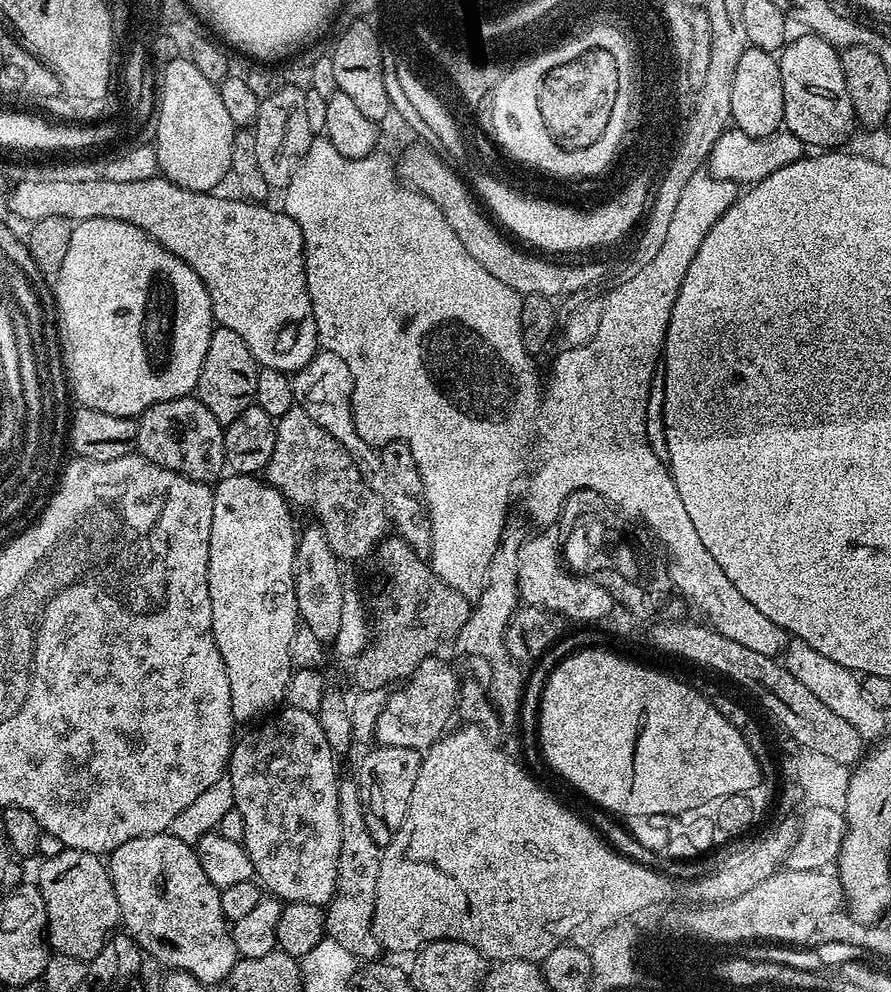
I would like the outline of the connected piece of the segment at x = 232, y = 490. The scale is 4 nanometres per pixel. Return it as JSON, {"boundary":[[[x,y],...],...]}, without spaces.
{"boundary":[[[225,474],[215,481],[212,488],[208,563],[210,614],[214,642],[230,678],[230,710],[236,722],[256,722],[267,717],[285,703],[288,695],[288,683],[294,671],[291,644],[302,624],[295,598],[295,579],[287,572],[287,559],[296,550],[298,537],[298,528],[292,525],[291,514],[284,495],[270,486],[267,479],[255,475]]]}

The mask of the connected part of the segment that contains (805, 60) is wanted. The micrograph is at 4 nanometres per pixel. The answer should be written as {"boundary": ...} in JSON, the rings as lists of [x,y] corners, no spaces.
{"boundary":[[[800,34],[800,36],[795,40],[795,38],[789,39],[785,43],[782,51],[779,53],[778,59],[780,62],[780,73],[782,74],[782,94],[784,95],[784,122],[783,127],[787,131],[792,132],[805,144],[809,149],[812,150],[836,150],[844,144],[852,136],[852,131],[858,128],[858,121],[856,118],[856,111],[854,106],[850,102],[850,94],[846,94],[846,78],[844,77],[844,71],[840,65],[840,52],[838,51],[836,45],[826,42],[820,36],[814,36],[811,34]]]}

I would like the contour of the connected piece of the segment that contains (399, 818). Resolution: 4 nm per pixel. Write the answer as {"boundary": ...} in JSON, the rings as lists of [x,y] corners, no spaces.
{"boundary":[[[402,746],[373,747],[360,760],[360,769],[354,773],[356,785],[360,787],[362,810],[366,818],[366,830],[370,830],[370,838],[381,846],[389,844],[396,831],[406,818],[406,810],[410,802],[410,794],[414,790],[414,782],[418,778],[421,753]]]}

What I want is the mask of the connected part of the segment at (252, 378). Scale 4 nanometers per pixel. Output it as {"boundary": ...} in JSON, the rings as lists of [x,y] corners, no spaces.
{"boundary":[[[219,326],[213,327],[210,346],[206,350],[206,362],[202,362],[202,374],[196,383],[194,393],[218,422],[227,426],[255,401],[260,368],[250,354],[246,342],[234,334],[234,330],[226,330]]]}

